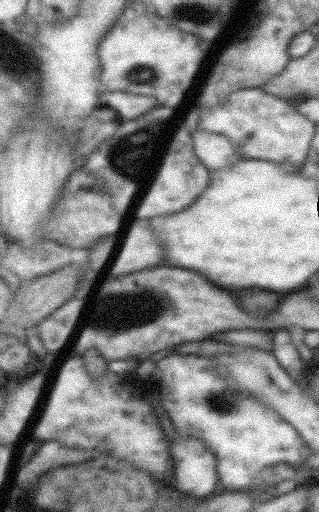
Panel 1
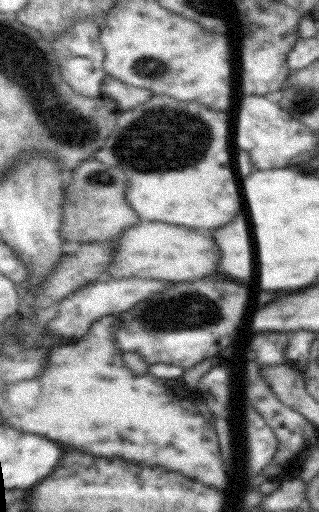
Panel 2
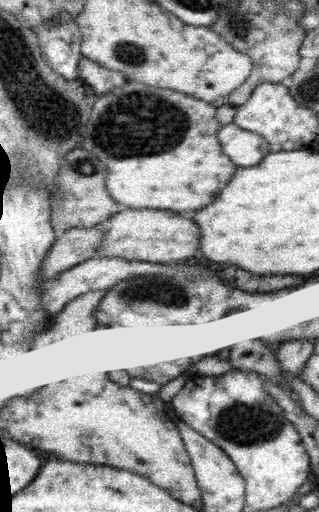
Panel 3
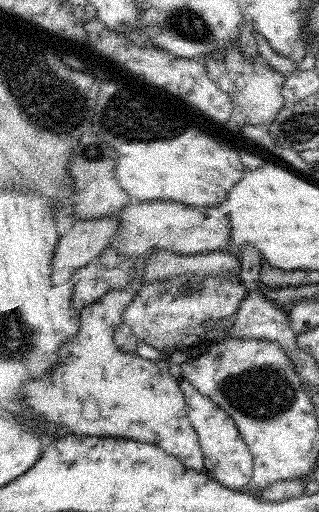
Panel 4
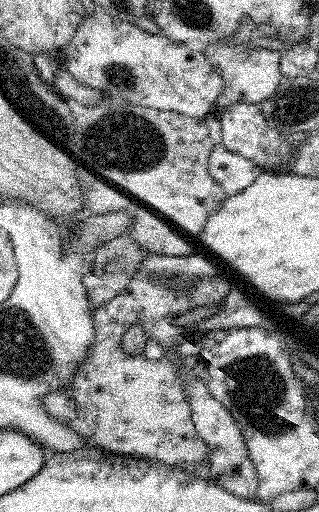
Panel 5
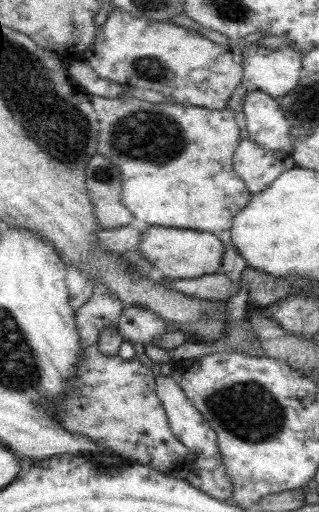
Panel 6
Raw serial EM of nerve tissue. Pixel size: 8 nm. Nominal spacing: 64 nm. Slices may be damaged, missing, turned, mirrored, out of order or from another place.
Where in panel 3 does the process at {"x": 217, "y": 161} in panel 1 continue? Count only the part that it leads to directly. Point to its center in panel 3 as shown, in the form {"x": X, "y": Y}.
{"x": 246, "y": 149}

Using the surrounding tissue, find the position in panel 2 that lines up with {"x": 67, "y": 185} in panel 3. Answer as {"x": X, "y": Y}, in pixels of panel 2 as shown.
{"x": 86, "y": 193}

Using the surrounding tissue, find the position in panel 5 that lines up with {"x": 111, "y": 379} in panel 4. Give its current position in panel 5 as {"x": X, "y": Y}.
{"x": 117, "y": 390}

